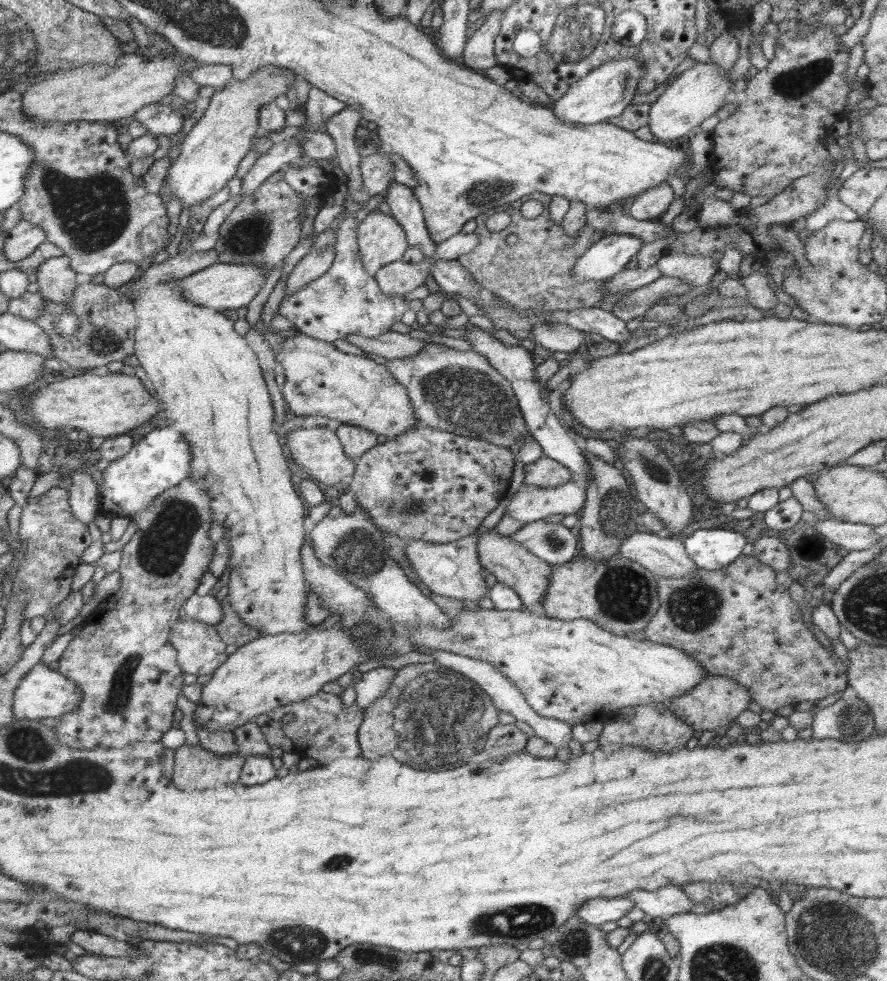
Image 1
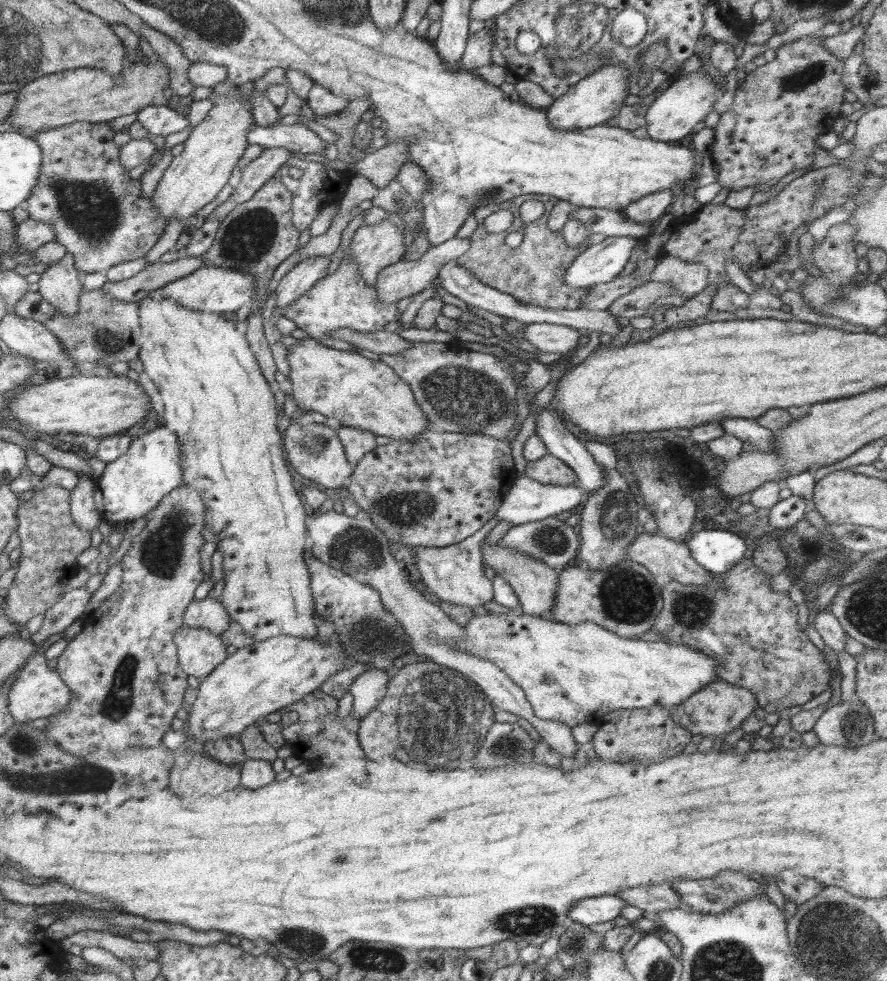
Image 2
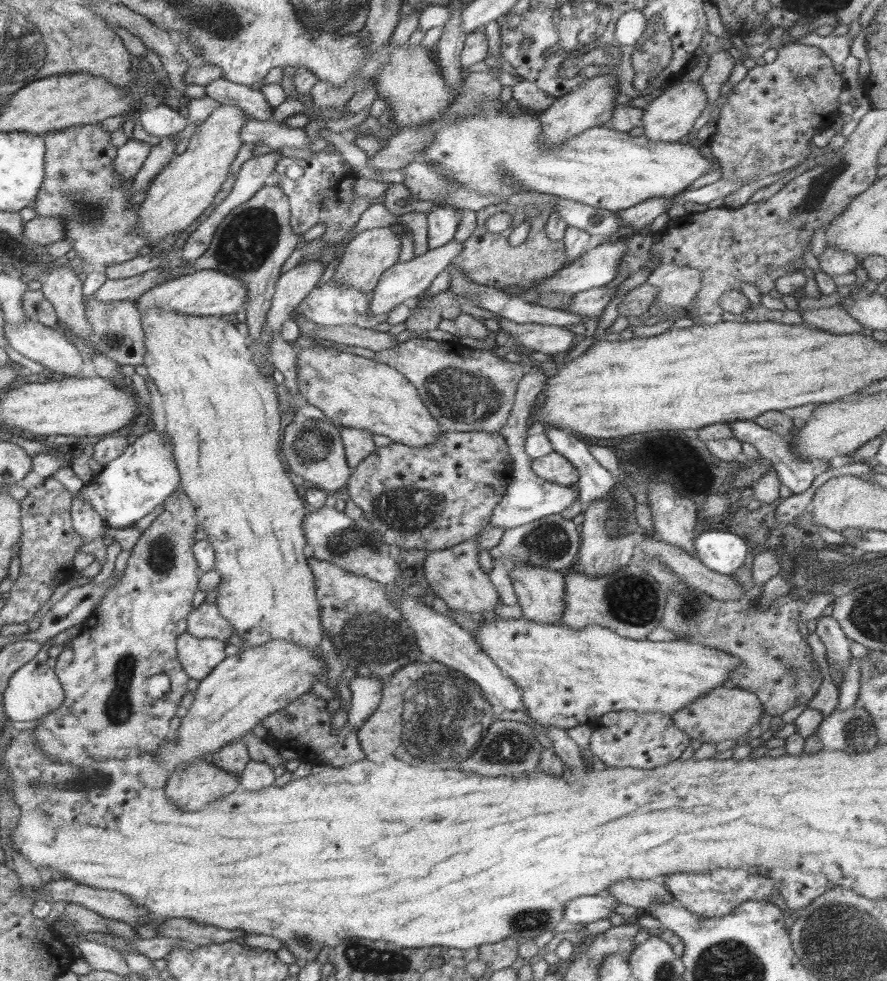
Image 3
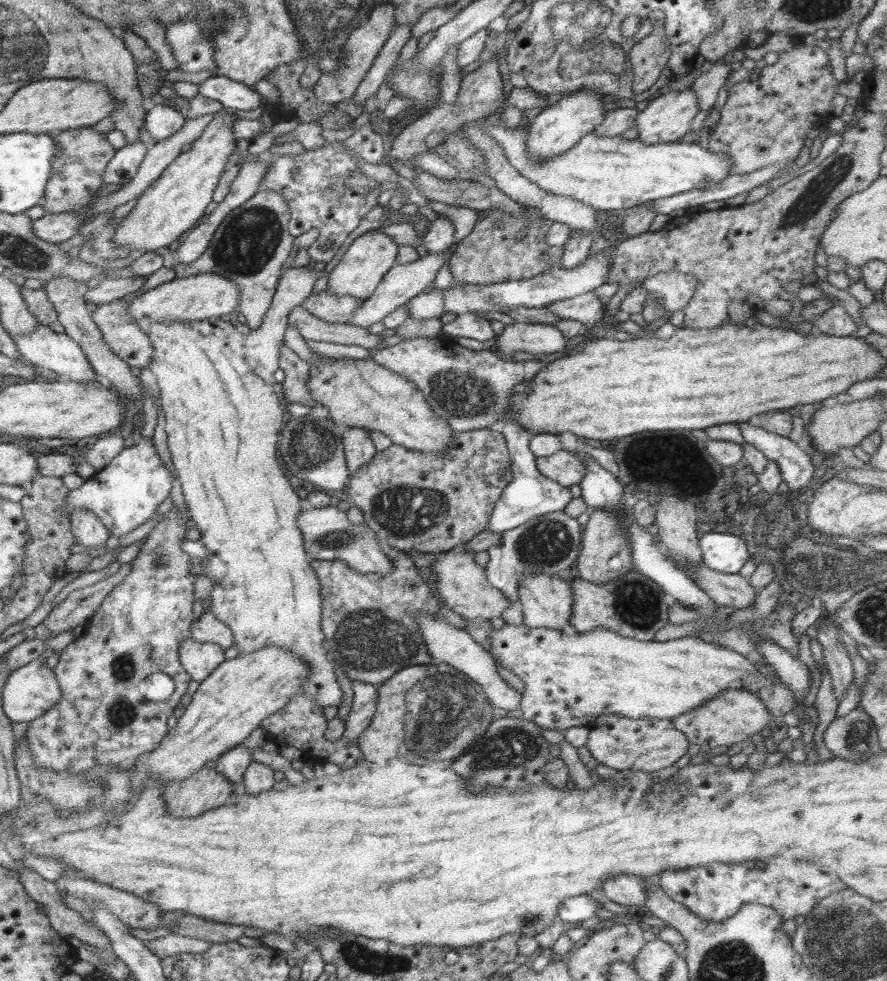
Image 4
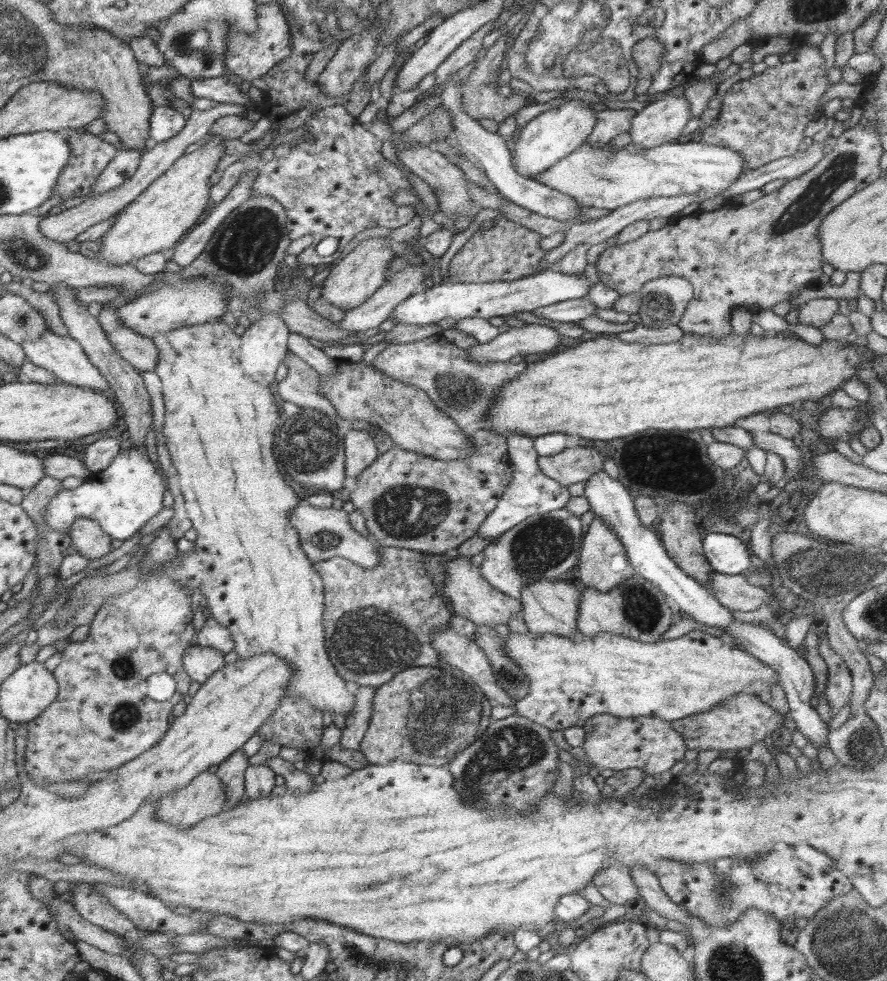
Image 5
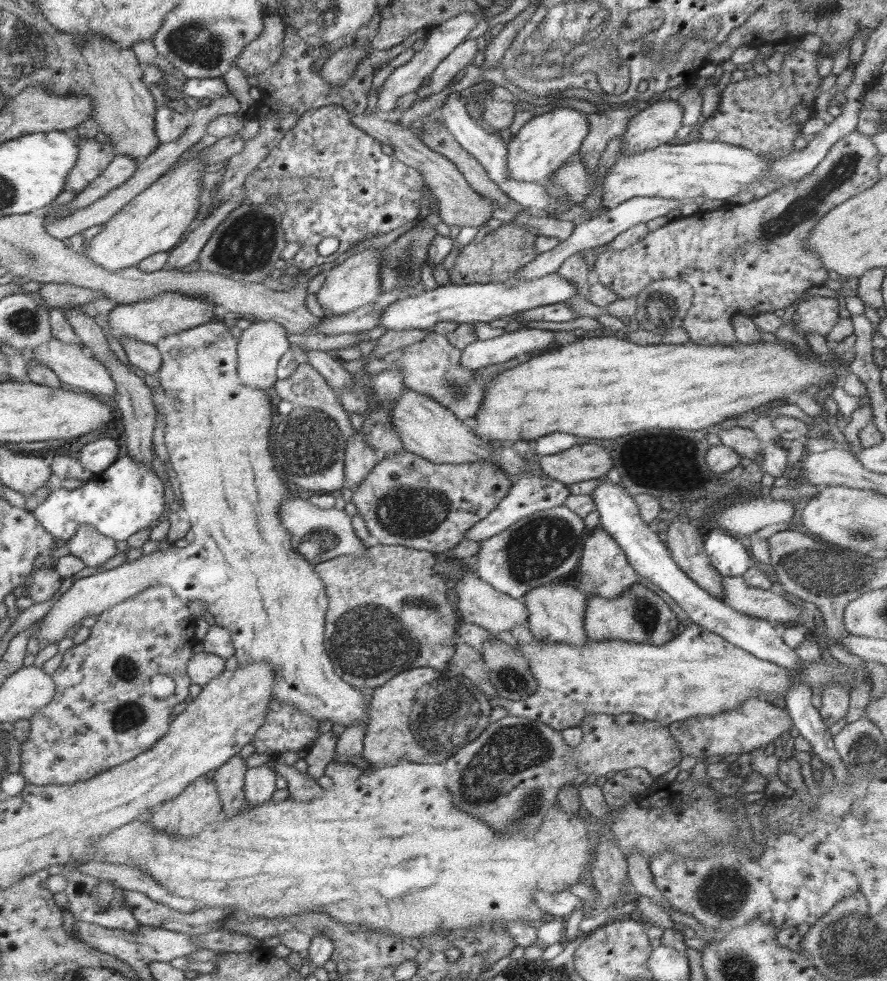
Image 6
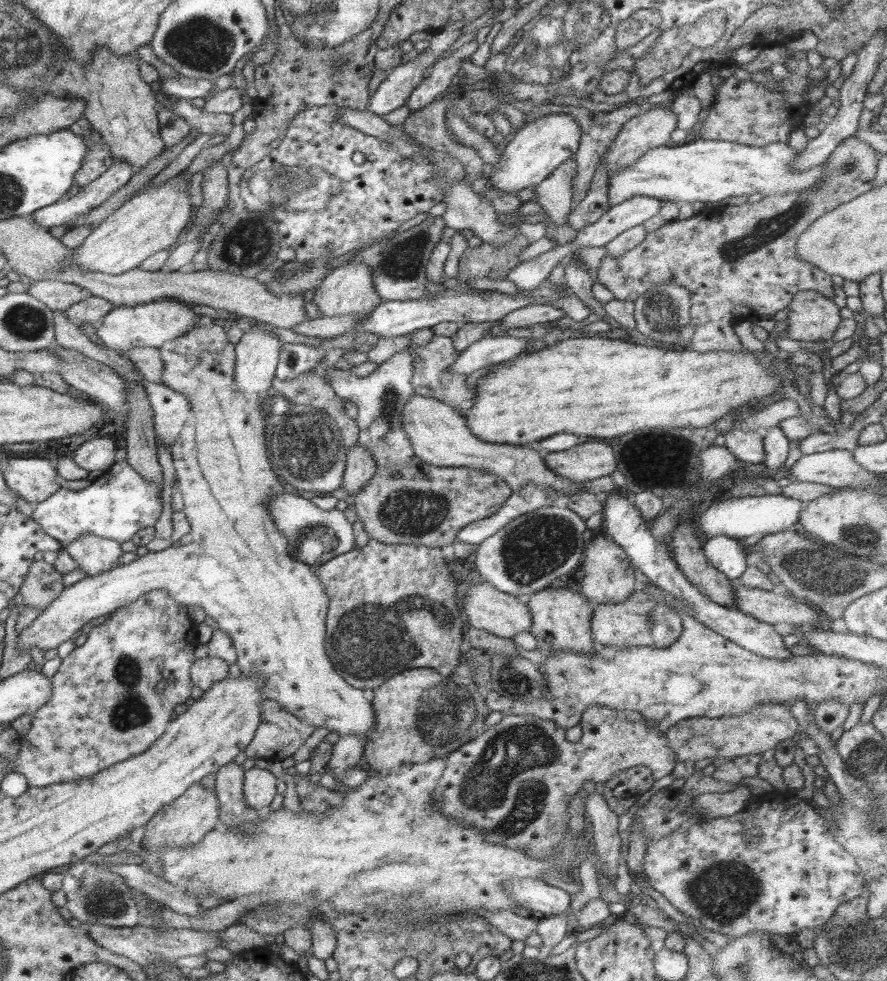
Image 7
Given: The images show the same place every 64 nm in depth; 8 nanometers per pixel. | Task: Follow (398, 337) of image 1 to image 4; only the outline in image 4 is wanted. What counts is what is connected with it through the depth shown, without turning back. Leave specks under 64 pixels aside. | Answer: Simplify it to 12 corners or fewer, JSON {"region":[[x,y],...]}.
{"region":[[300,304],[288,322],[306,340],[361,346],[381,335],[350,323],[324,322]]}

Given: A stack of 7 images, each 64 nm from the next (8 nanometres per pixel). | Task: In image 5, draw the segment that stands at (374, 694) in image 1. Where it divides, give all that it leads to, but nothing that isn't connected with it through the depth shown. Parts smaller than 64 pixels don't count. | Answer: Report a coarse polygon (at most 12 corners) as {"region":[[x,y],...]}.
{"region":[[353,687],[354,712],[346,718],[339,746],[360,751],[372,717],[375,688]]}

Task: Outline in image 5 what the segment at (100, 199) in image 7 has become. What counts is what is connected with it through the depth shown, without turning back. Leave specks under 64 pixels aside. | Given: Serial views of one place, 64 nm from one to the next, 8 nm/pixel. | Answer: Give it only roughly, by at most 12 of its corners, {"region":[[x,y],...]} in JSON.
{"region":[[117,149],[87,197],[120,186],[137,171],[140,151]]}

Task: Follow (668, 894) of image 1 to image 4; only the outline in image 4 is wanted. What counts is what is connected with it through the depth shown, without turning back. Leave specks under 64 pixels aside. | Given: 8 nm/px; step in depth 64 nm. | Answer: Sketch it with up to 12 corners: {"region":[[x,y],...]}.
{"region":[[633,874],[603,880],[601,892],[616,904],[642,906],[647,886]]}

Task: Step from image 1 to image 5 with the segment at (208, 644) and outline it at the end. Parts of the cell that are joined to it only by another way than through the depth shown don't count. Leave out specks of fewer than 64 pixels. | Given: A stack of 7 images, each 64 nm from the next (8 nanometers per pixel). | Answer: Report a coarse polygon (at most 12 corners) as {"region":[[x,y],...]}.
{"region":[[196,643],[182,660],[200,684],[225,665],[219,650]]}

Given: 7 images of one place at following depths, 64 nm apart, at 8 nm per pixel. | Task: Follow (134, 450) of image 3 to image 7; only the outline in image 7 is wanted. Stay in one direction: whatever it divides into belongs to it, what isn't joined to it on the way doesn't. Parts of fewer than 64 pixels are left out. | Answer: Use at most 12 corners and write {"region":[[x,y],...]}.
{"region":[[126,459],[84,490],[60,487],[33,519],[61,544],[122,543],[162,514]]}

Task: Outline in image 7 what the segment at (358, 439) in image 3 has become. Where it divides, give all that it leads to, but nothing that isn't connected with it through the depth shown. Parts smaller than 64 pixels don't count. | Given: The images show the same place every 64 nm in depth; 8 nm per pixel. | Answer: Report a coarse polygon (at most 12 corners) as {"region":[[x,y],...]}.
{"region":[[356,443],[347,449],[341,488],[355,495],[374,478],[376,461]]}

